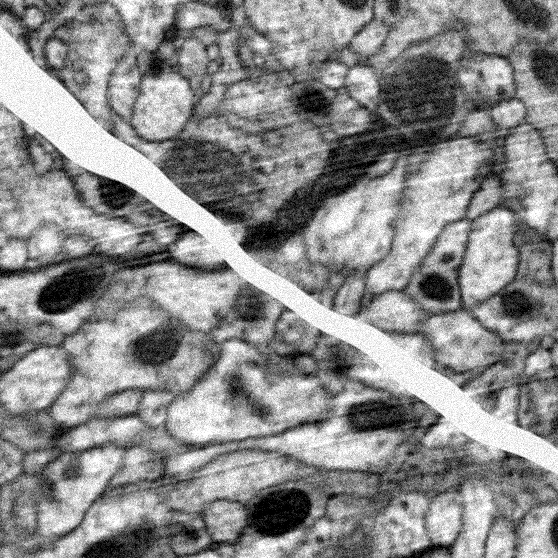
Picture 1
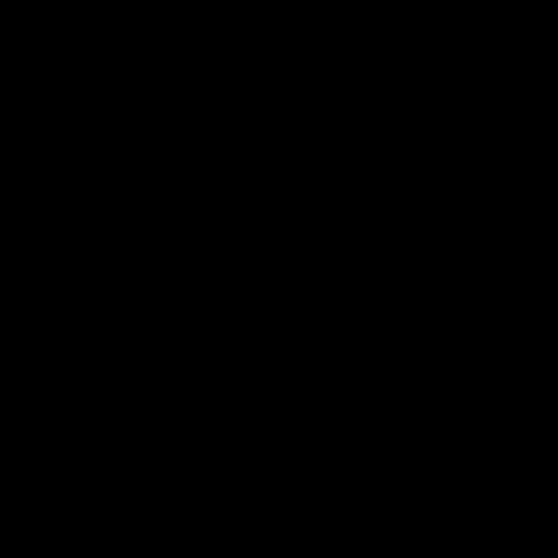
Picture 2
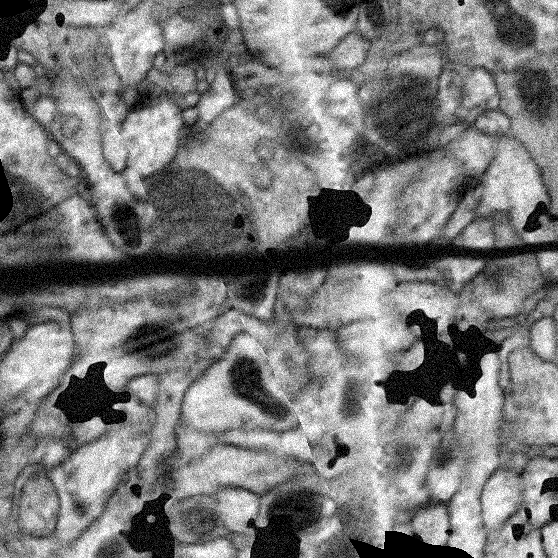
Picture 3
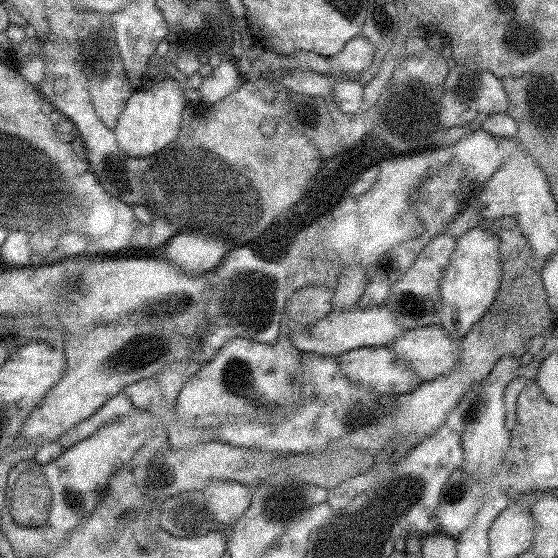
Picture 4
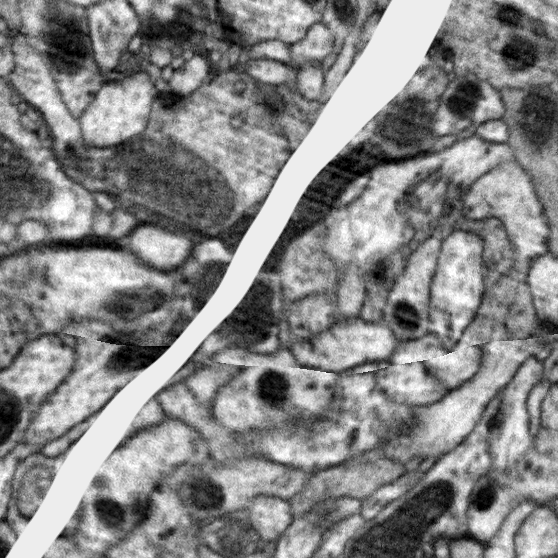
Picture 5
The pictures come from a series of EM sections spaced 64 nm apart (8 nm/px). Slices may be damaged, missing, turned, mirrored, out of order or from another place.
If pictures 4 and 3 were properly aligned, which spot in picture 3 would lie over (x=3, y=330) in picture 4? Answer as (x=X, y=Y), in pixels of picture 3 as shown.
(x=9, y=308)

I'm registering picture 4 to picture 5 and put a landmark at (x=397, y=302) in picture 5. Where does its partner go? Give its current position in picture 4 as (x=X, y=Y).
(x=400, y=292)

